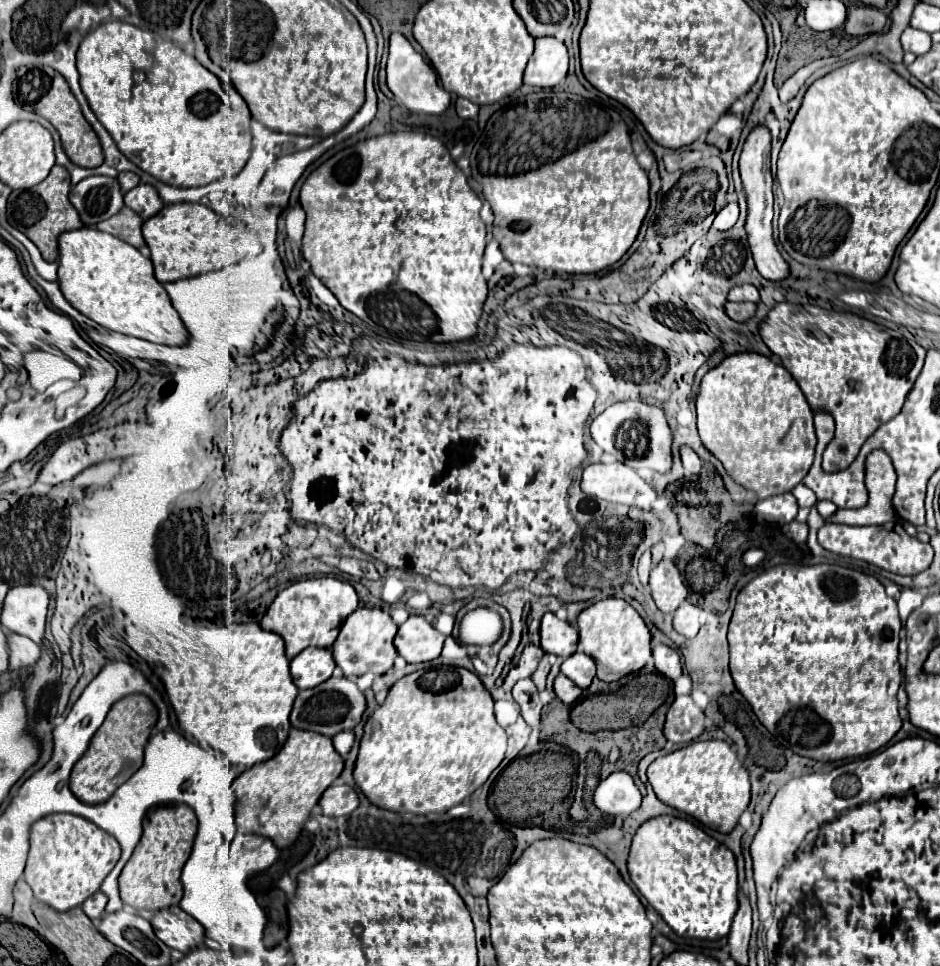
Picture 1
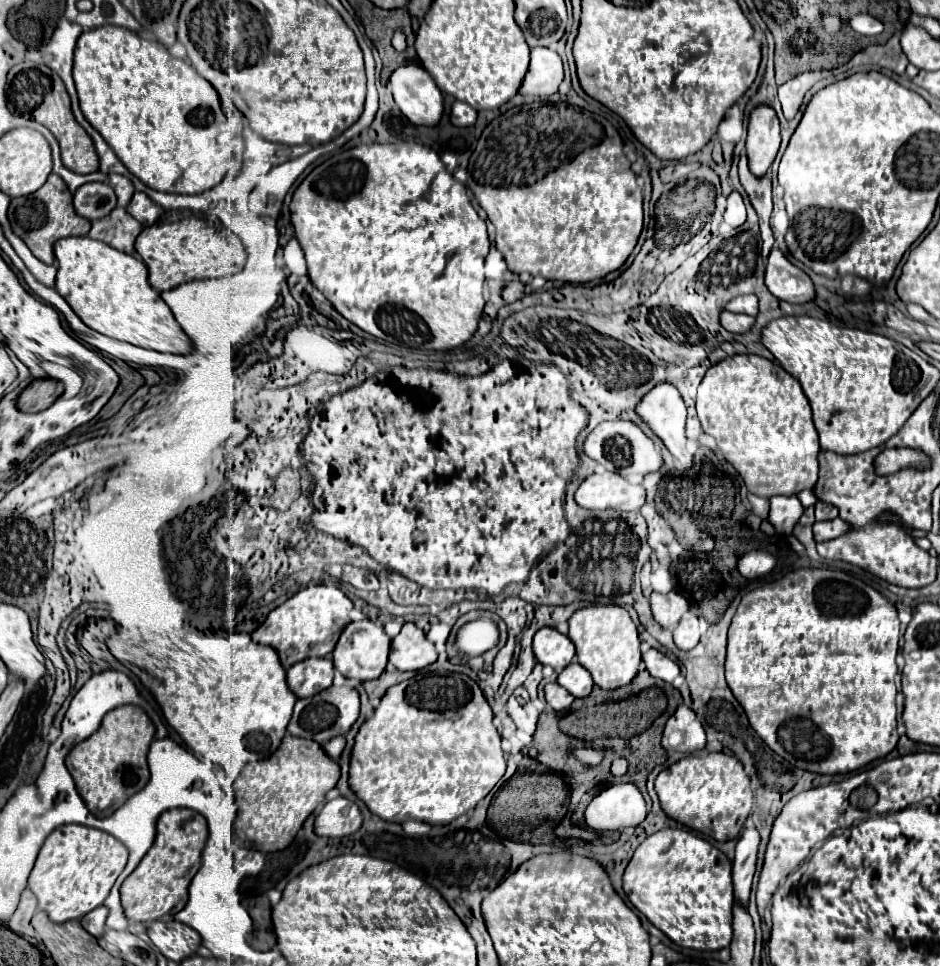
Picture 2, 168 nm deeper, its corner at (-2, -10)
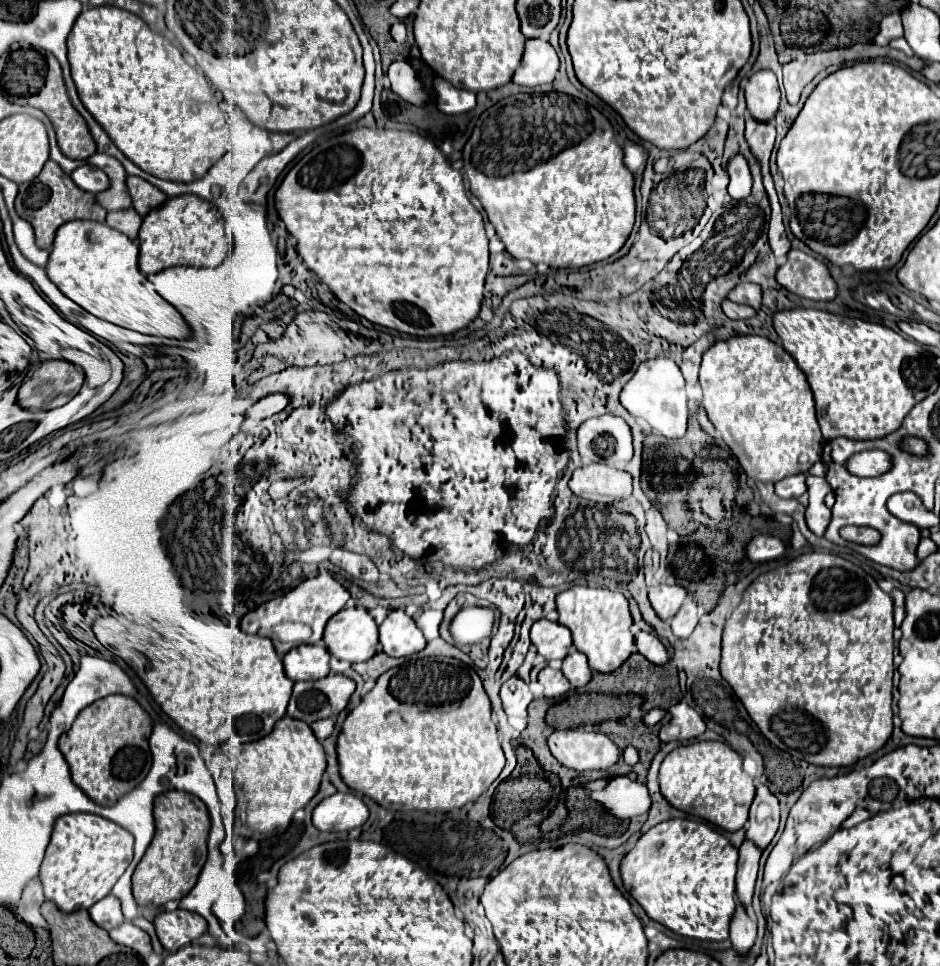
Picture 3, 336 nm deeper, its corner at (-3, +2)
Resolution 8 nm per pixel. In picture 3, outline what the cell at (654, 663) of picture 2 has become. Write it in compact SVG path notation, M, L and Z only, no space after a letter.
M637 632L635 634L635 646L637 646L637 652L643 654L649 662L653 662L655 666L663 666L669 662L669 656L667 656L667 648L663 646L663 642L655 636L655 634L649 634L649 632Z

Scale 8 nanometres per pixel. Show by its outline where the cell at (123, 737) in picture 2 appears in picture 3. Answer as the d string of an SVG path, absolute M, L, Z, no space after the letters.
M113 694L87 706L69 732L59 738L73 782L97 804L113 806L121 796L131 792L151 768L149 736L153 722L141 704L129 696Z

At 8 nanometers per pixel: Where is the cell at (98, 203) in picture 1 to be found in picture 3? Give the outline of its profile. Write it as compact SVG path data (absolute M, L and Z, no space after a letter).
M85 164L85 166L79 166L77 170L73 170L71 172L71 180L81 190L91 192L91 194L99 194L99 192L105 192L109 188L107 174L101 168L95 168L91 164Z

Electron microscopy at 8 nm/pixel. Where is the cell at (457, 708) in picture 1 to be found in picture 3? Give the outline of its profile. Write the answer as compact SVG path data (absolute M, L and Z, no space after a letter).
M401 664L401 666L391 668L385 674L381 674L375 688L361 700L361 704L357 708L353 708L347 714L343 730L337 738L337 754L339 754L341 778L349 788L369 796L379 806L383 806L383 810L393 810L393 812L399 812L399 814L403 812L405 816L407 814L423 816L426 812L449 812L449 810L459 810L467 804L475 804L477 798L479 800L481 796L486 796L491 782L501 774L501 770L505 766L505 756L503 756L501 744L497 740L497 726L491 718L491 702L489 702L485 690L483 690L481 678L467 664Z

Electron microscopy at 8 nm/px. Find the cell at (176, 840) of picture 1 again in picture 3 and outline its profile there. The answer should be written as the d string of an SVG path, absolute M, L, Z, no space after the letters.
M165 792L155 798L157 832L133 872L133 898L139 906L163 906L171 900L185 898L197 882L197 876L207 858L209 810L205 802L187 792Z

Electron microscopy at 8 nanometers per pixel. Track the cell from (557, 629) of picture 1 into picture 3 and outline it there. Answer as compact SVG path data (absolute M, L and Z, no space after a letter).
M541 618L531 626L531 642L545 660L563 660L571 648L571 632L559 622Z

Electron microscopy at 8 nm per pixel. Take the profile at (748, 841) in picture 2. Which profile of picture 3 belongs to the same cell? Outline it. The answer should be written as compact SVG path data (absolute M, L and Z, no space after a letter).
M759 784L749 810L745 840L751 840L759 850L765 850L779 828L779 802L767 786Z

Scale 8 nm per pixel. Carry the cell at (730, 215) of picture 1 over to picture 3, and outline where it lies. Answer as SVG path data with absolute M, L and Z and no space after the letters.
M733 156L731 162L729 162L729 176L731 176L731 182L729 182L729 196L733 200L743 200L751 194L751 174L749 174L749 168L747 168L747 162L743 156Z

